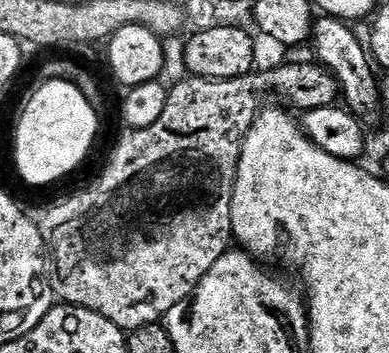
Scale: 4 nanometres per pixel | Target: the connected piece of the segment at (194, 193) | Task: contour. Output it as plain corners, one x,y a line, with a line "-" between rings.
312,61
312,63
287,63
284,67
275,67
272,71
265,72
264,75
259,74
242,75
225,81
183,77
183,80
175,88
172,86
168,90
165,113
161,113
161,117
157,117
157,121
153,121
153,125
149,125
145,129
124,130
125,133
120,137
119,144
111,151
111,160
108,161
107,168
100,173
99,180
92,187
85,188
80,195
71,195
68,199
53,204
51,208
39,207
36,211
32,210
30,212
31,220
37,225
37,229
43,238
44,248
49,252
49,259
53,264
55,294
64,304
84,307
93,313
101,313
101,317
113,321
113,325
122,327
124,332
130,333
138,330
139,327
158,324
160,321
166,320
169,309
173,309
173,305
191,298
192,293
197,289
197,285
209,273
209,269
213,269
213,265
217,265
220,257
232,246
231,202
233,201
233,189
237,181
239,158
243,152
245,137
264,106
263,98
270,91
276,91
281,98
296,103
301,109
300,112
306,113
313,109
336,106
341,95
340,84
335,79
334,74
315,61

